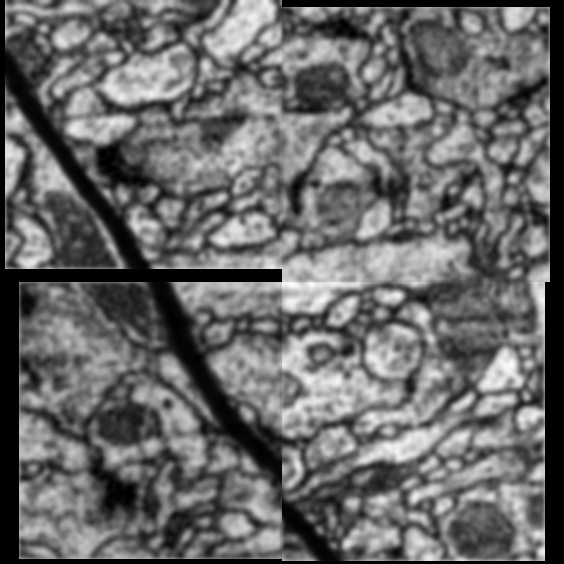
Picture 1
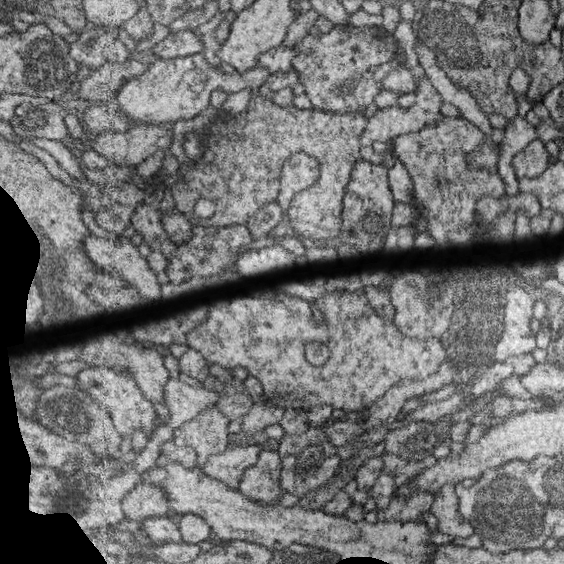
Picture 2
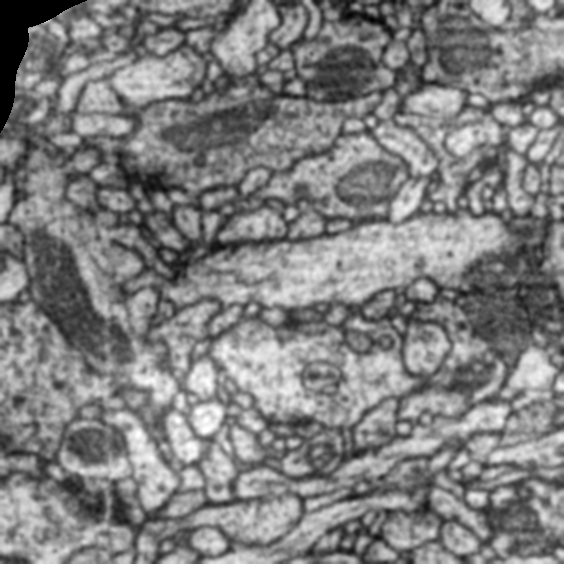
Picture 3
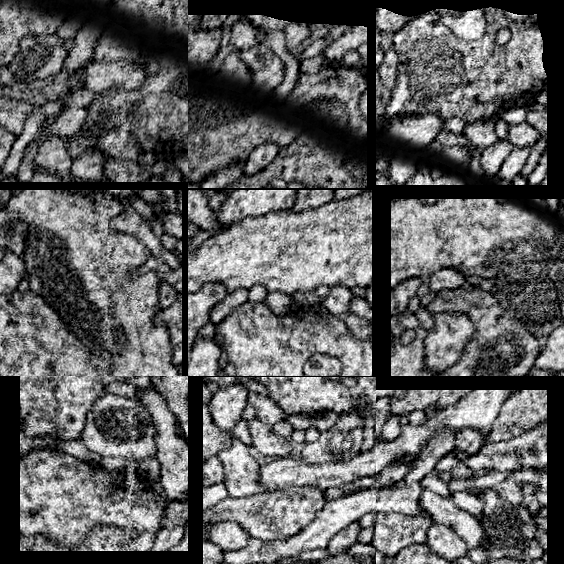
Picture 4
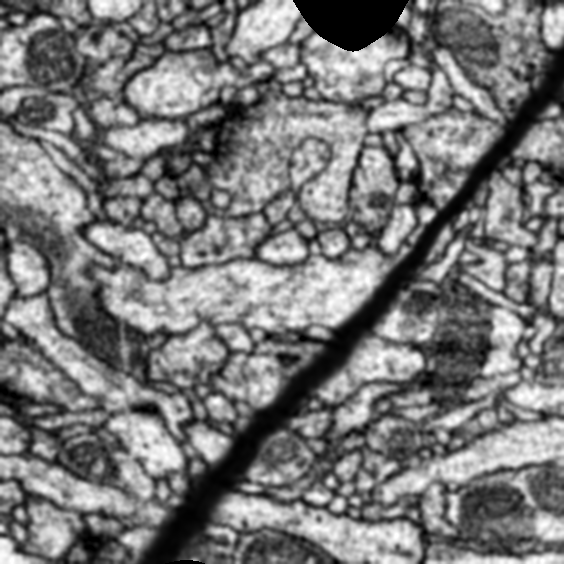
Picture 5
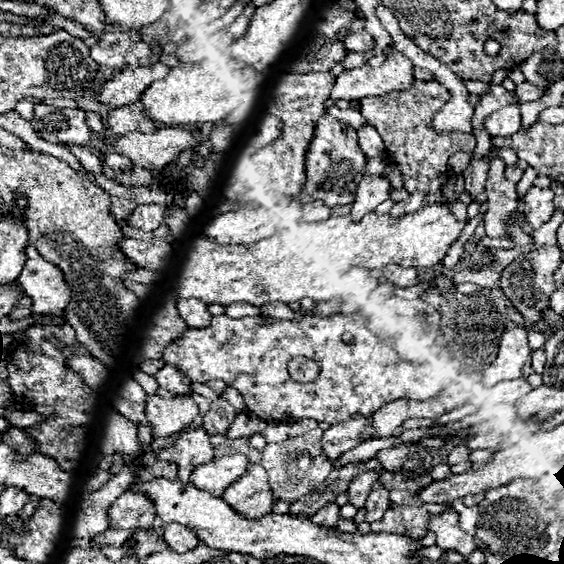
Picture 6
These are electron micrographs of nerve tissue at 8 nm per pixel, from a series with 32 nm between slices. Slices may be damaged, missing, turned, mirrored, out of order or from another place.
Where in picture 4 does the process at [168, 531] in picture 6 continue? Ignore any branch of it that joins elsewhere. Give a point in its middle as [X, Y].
[228, 536]

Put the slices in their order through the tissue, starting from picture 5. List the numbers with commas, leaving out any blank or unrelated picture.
5, 2, 6, 1, 3, 4

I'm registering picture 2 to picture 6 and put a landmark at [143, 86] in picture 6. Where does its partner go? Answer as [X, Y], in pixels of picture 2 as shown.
[119, 84]

